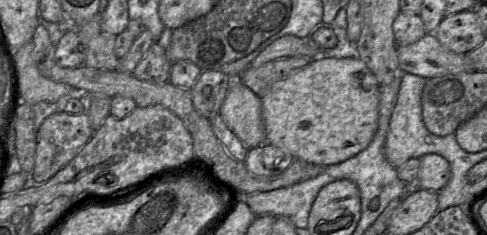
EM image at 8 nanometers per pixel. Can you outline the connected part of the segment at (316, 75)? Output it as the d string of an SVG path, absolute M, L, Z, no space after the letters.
M323 52L308 66L275 83L261 98L266 142L309 163L329 166L364 150L378 127L380 85L358 57L335 58Z

